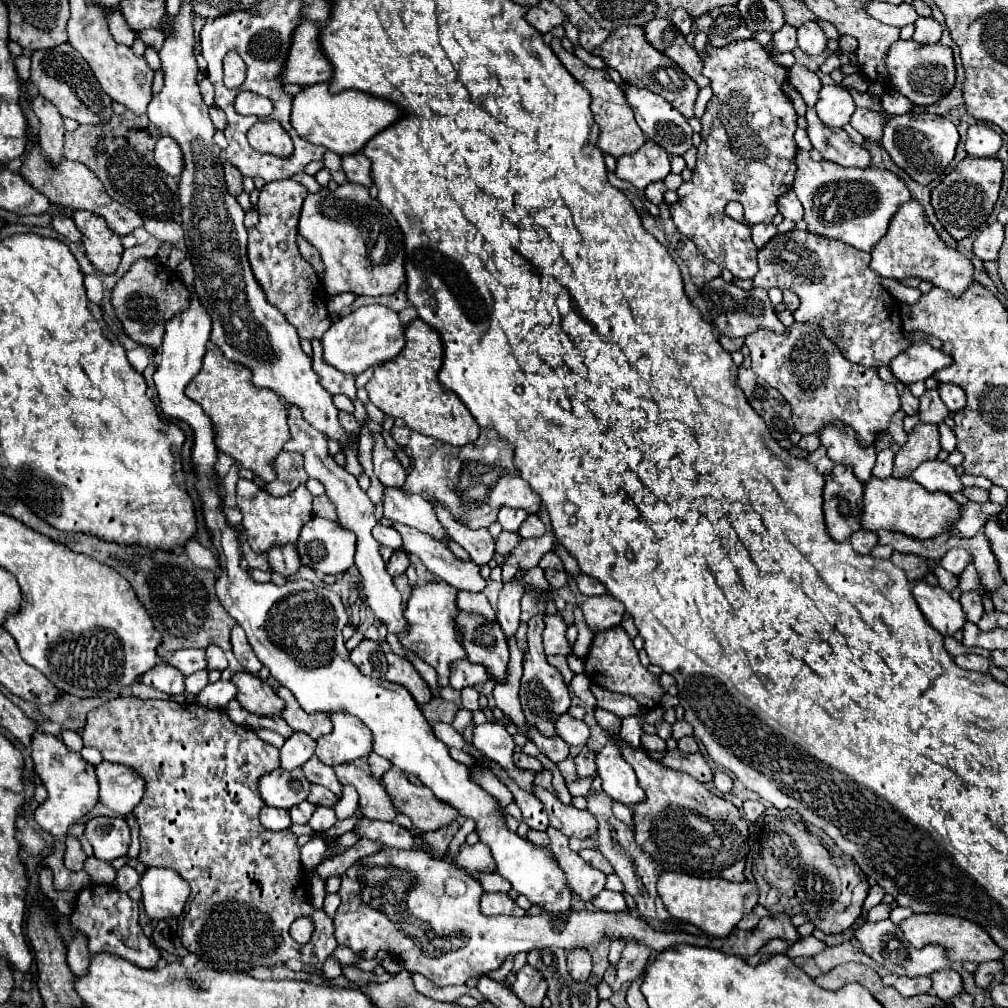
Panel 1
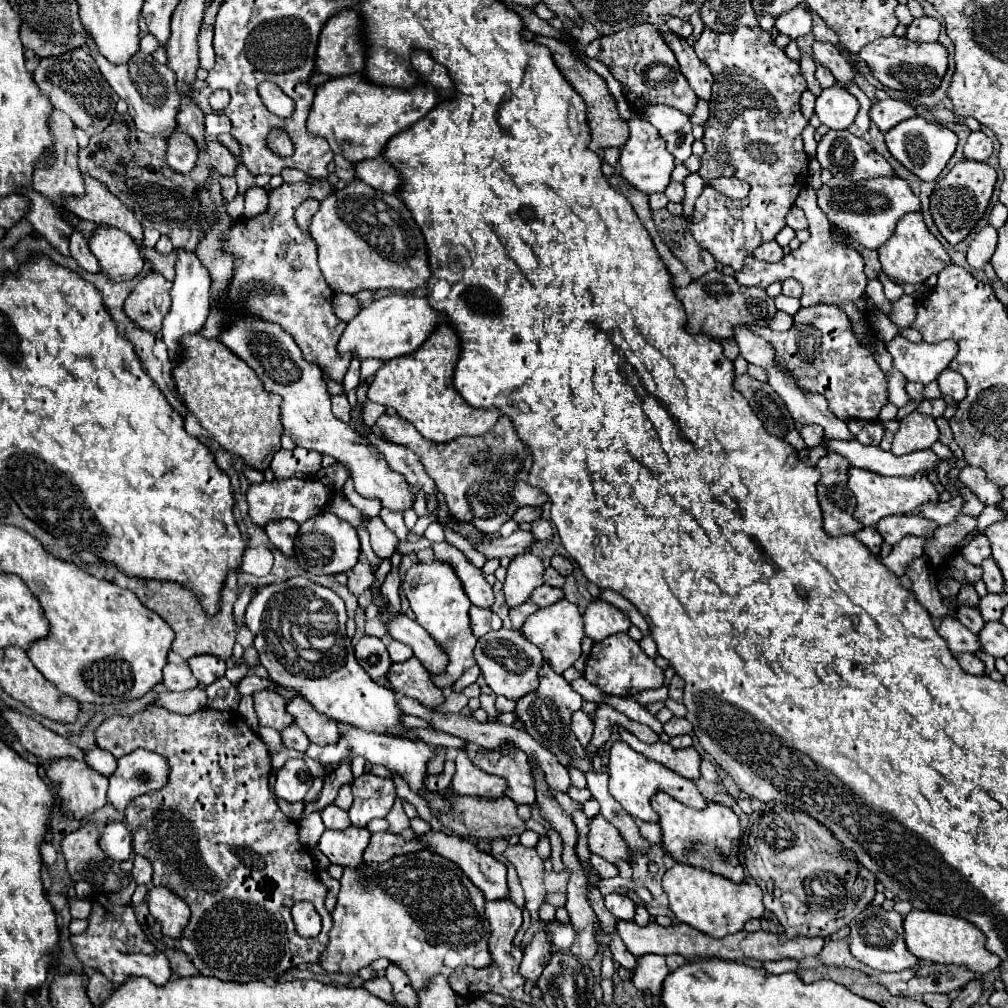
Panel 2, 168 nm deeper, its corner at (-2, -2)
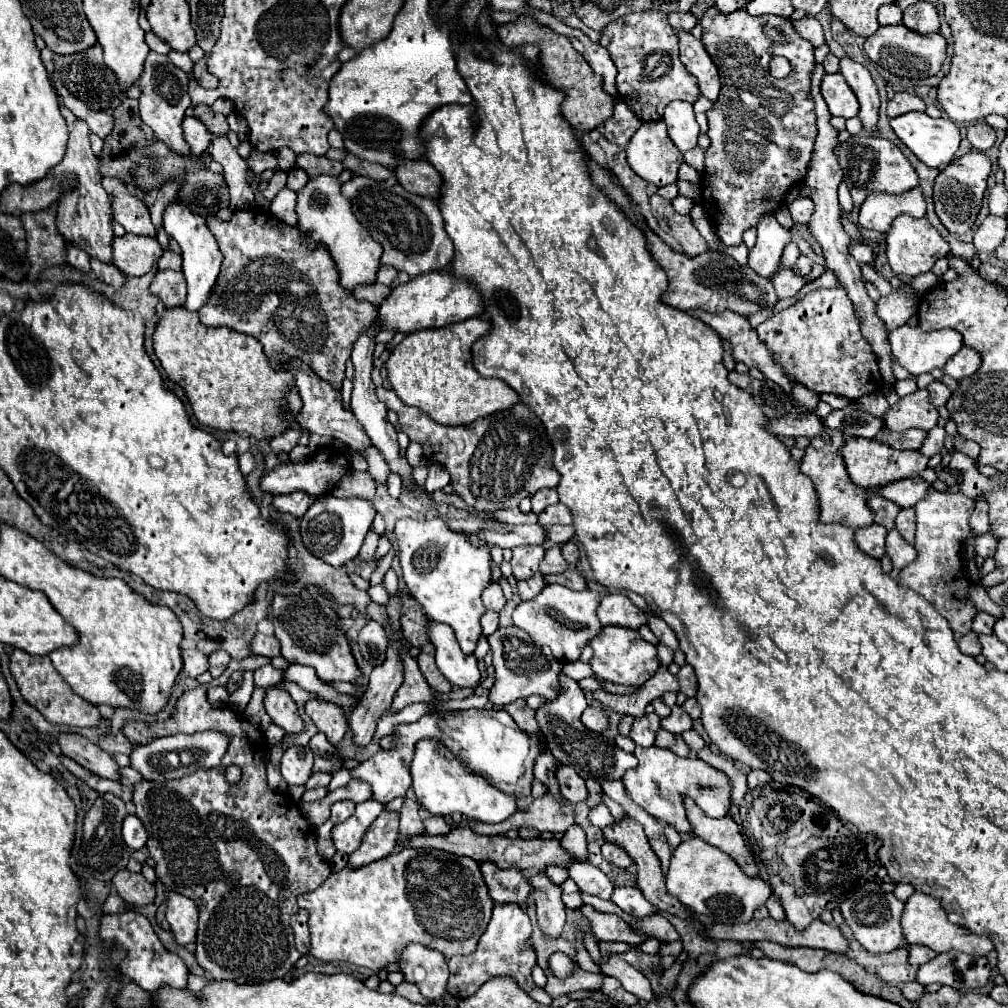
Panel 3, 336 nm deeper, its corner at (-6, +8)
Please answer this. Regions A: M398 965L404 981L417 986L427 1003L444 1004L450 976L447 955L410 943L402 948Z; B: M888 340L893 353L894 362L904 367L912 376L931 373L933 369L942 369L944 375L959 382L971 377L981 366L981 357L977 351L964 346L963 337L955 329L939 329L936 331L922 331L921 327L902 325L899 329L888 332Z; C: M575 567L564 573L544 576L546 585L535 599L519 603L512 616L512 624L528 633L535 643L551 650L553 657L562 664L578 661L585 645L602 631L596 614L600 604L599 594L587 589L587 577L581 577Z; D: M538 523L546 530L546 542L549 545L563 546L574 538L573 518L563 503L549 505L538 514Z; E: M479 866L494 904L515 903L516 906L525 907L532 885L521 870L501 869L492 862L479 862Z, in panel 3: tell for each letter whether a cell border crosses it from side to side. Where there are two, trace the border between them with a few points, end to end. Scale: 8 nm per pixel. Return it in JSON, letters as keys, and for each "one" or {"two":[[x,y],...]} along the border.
{"A":"one","B":{"two":[[964,346],[952,357],[942,368]]},"C":{"two":[[546,584],[561,584],[578,591],[586,588]]},"D":{"two":[[571,524],[550,524],[544,526]]},"E":"one"}

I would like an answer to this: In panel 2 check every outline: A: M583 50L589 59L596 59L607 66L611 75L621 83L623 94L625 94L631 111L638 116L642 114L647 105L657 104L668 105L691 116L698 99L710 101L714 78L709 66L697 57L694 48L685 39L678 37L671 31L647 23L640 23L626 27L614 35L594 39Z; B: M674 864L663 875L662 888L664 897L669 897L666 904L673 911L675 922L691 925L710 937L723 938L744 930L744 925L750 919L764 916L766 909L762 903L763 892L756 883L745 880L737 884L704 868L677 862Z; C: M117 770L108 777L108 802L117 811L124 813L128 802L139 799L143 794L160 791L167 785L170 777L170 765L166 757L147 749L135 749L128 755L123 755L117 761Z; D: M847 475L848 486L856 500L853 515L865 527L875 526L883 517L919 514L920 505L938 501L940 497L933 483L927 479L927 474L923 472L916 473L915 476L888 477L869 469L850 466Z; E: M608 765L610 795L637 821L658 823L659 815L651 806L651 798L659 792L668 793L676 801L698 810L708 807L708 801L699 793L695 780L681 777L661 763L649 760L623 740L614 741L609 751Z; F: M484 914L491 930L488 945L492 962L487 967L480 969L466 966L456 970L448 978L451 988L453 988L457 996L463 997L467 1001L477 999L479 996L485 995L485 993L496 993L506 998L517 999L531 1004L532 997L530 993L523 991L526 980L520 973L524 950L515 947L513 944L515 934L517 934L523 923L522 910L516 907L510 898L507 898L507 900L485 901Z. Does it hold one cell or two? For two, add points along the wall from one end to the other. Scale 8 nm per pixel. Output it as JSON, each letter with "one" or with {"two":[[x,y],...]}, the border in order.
{"A":{"two":[[663,30],[661,35],[664,42],[672,51],[678,69],[698,98]]},"B":"one","C":"one","D":"one","E":"one","F":"one"}

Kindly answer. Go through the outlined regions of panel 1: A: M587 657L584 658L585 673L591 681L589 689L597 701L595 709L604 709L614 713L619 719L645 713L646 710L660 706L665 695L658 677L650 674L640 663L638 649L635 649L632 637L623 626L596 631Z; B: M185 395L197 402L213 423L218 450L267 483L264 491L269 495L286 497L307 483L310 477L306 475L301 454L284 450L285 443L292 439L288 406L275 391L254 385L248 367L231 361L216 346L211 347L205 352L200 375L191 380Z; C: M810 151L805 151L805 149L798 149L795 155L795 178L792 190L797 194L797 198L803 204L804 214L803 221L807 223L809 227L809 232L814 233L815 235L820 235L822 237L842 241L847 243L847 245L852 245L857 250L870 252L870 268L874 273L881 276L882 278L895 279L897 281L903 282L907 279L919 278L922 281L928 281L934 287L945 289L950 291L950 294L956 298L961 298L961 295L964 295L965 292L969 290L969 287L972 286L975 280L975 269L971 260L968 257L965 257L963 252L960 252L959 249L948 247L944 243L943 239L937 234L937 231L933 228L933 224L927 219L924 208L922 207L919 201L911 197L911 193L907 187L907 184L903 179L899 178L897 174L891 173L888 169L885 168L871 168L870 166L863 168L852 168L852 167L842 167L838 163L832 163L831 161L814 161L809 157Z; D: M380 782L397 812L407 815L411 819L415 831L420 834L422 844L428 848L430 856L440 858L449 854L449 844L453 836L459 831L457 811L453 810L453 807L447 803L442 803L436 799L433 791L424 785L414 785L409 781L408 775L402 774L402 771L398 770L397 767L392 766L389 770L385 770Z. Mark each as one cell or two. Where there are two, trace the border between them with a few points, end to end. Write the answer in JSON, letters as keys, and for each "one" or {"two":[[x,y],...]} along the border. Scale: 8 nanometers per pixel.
{"A":{"two":[[591,683],[628,695],[645,710]]},"B":{"two":[[283,449],[274,458],[273,470],[276,477],[267,483]]},"C":{"two":[[912,198],[903,202],[896,209],[888,221],[886,231],[870,251]]},"D":{"two":[[456,820],[452,820],[435,830],[421,831],[419,833]]}}

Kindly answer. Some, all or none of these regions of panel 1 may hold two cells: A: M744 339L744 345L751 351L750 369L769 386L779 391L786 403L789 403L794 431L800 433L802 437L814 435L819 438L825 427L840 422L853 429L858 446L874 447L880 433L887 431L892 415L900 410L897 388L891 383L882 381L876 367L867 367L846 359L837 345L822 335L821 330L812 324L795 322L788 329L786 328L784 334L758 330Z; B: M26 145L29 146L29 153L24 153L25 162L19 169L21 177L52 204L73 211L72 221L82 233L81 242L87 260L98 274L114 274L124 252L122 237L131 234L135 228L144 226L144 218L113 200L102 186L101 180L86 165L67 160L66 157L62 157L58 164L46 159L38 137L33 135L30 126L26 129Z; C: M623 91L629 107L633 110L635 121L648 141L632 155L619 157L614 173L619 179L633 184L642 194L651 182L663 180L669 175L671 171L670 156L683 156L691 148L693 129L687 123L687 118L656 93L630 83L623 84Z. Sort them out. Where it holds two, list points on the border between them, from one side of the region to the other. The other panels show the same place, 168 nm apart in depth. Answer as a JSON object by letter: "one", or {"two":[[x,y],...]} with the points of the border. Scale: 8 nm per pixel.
{"A":"one","B":{"two":[[73,211],[75,209],[85,209],[98,214],[121,238]]},"C":{"two":[[648,140],[661,146],[669,156]]}}

